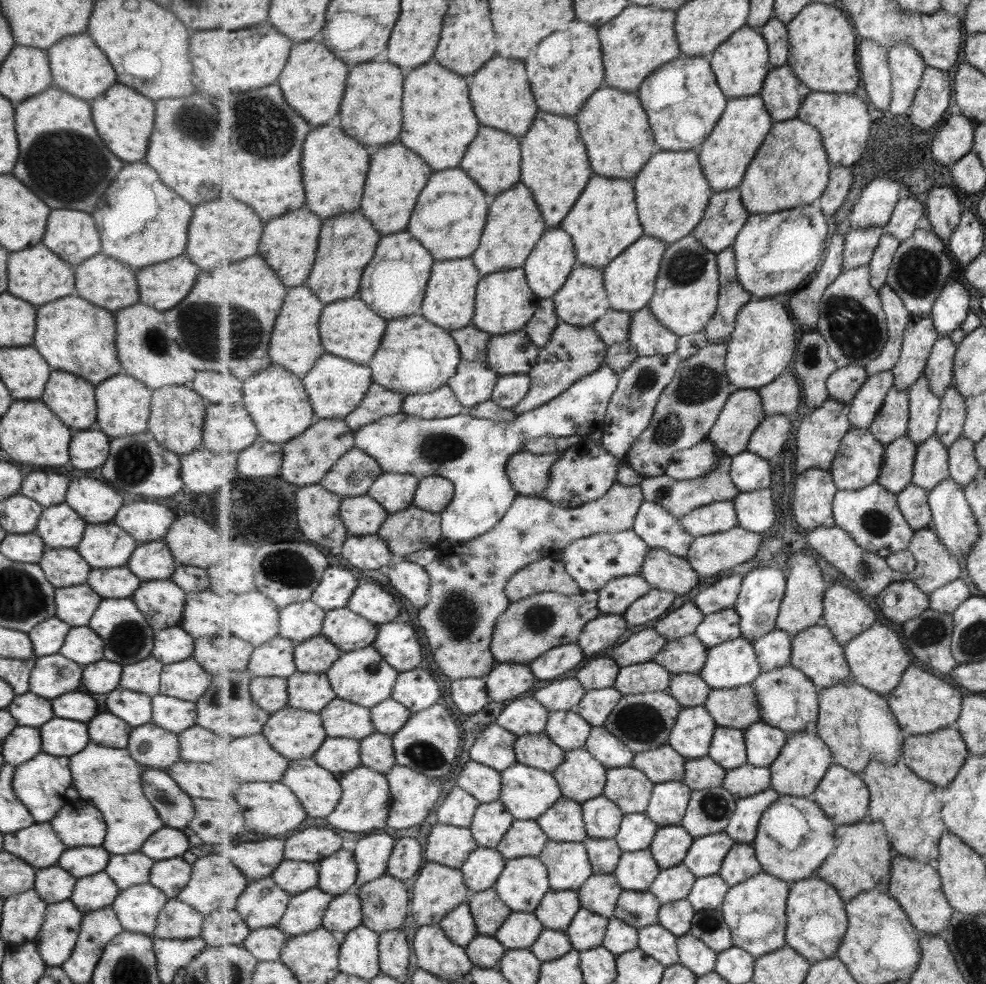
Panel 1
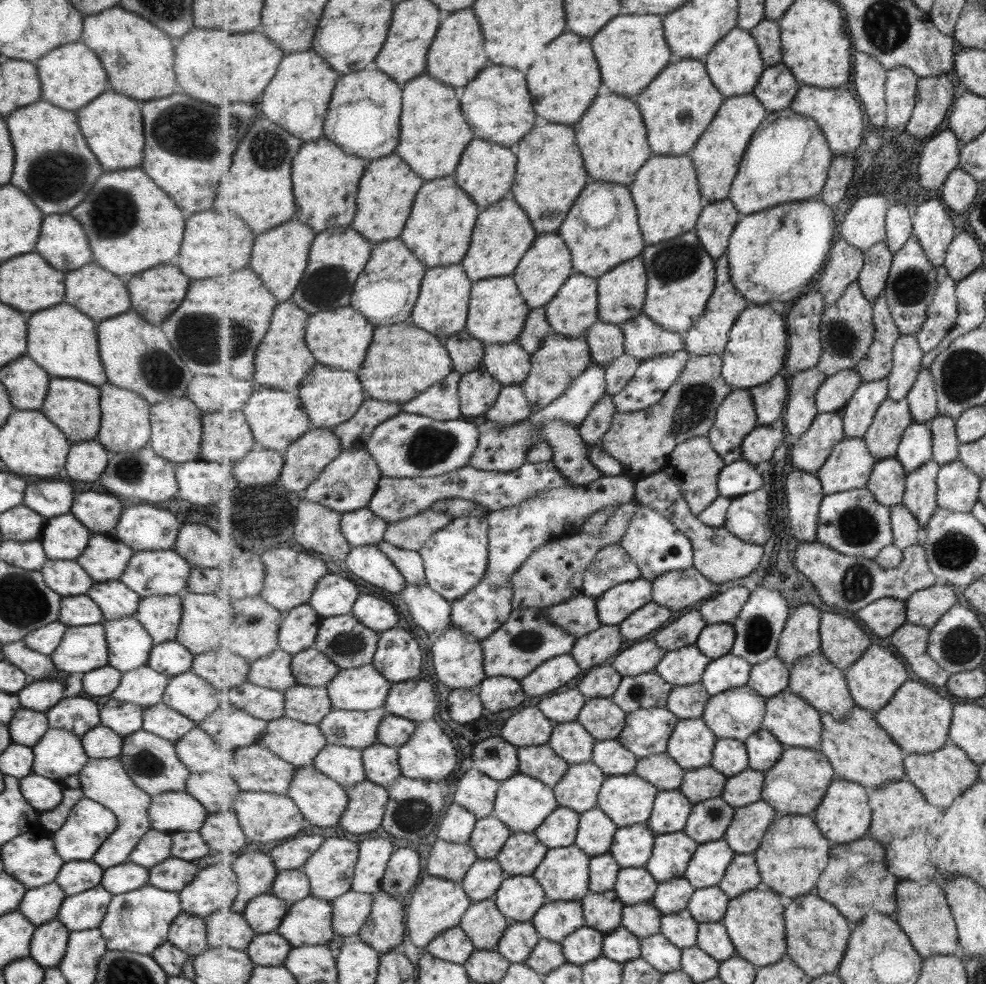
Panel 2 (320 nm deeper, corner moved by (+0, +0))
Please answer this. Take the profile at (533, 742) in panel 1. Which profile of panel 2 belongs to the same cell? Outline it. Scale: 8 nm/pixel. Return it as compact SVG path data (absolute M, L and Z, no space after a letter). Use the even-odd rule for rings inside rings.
M549 743L518 747L518 757L521 773L542 780L551 788L561 782L570 767L570 764L555 752Z

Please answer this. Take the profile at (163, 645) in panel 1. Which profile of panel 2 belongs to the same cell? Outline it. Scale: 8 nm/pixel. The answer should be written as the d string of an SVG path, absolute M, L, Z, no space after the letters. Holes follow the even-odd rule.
M176 640L167 641L153 645L146 665L169 678L190 670L192 657L193 655Z

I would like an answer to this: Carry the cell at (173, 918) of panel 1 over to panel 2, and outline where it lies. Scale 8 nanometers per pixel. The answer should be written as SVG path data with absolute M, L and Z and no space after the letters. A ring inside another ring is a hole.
M183 912L172 920L166 940L192 958L209 948L204 919Z

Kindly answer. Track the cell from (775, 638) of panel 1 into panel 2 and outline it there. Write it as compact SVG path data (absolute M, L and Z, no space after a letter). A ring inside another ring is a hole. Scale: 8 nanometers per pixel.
M772 656L763 664L754 665L748 686L769 700L790 687L790 669L782 661L781 656Z

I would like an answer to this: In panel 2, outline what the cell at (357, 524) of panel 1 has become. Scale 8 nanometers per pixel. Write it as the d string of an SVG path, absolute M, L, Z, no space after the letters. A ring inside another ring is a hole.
M368 506L342 513L342 531L352 548L366 545L380 546L388 526L388 522Z

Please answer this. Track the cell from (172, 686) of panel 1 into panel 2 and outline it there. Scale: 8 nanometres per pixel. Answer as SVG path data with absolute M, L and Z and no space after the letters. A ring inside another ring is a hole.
M188 670L183 674L169 677L162 703L198 726L217 705L224 704L223 701L216 700L218 695L219 692L207 684L206 680Z

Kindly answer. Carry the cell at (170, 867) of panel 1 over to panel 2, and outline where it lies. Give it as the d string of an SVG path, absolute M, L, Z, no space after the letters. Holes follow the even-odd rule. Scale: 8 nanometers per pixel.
M169 857L148 869L148 884L164 891L178 893L194 879L202 863Z

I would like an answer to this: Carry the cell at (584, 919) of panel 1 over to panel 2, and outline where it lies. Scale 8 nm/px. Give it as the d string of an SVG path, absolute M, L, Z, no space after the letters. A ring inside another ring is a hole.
M583 926L578 931L567 936L562 942L566 959L571 964L583 966L591 960L598 959L603 955L603 943L606 939L605 933L597 928Z

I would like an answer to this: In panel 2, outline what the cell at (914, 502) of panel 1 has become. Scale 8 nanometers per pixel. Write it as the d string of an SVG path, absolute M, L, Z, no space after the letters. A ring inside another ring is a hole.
M905 503L892 507L891 524L894 527L894 546L905 550L923 540L924 529Z

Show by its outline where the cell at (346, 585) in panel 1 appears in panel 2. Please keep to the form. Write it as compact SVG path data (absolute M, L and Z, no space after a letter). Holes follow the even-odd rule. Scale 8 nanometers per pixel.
M327 574L318 583L318 588L315 588L309 603L323 619L342 616L354 611L354 604L359 594L361 592L351 580L339 574Z

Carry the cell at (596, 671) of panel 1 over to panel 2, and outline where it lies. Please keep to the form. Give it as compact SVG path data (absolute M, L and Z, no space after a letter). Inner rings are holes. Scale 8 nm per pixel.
M611 665L589 670L578 684L579 691L587 698L613 697L622 684L622 673Z

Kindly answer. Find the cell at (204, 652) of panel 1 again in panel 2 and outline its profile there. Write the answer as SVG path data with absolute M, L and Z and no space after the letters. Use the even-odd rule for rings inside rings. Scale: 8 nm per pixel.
M211 650L192 657L190 671L217 692L233 690L248 682L250 661L231 650Z

